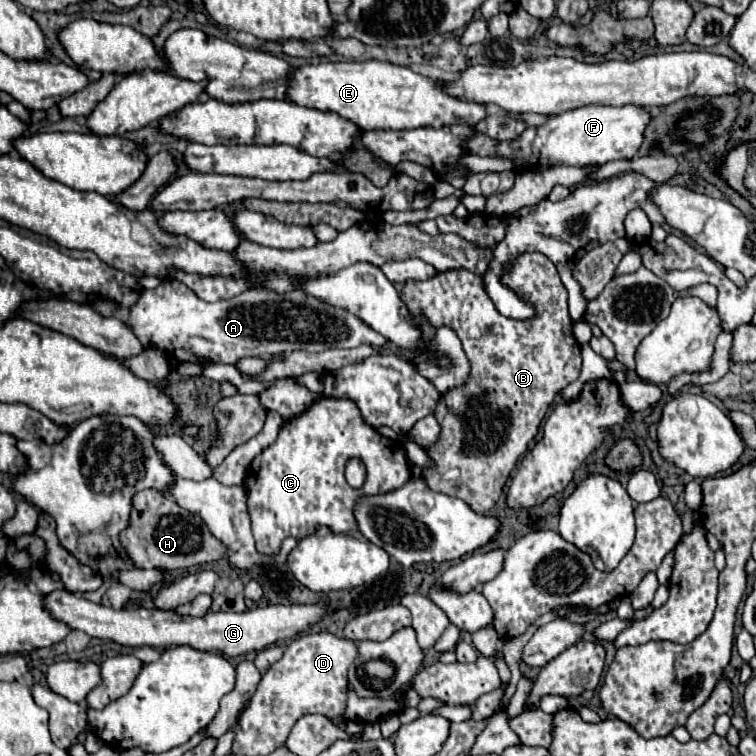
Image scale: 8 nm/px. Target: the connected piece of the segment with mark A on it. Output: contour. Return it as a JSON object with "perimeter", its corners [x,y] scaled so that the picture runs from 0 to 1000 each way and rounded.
{"perimeter":[[[214,369],[206,382],[188,385],[172,406],[167,425],[190,462],[209,459],[217,464],[243,462],[278,480],[310,483],[320,472],[360,472],[378,464],[431,464],[439,459],[505,459],[511,448],[458,409],[429,401],[399,382],[365,388],[352,380],[328,382],[310,396],[275,401],[262,396],[235,369]]]}

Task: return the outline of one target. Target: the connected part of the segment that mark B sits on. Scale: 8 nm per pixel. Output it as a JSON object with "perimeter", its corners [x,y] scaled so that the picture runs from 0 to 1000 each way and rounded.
{"perimeter":[[[693,335],[693,337],[685,337],[685,340],[677,345],[677,353],[675,353],[675,356],[675,360],[664,364],[663,373],[665,377],[677,382],[690,398],[706,403],[706,411],[709,411],[709,414],[706,414],[706,419],[701,419],[701,422],[688,425],[688,422],[675,422],[675,419],[661,417],[659,409],[651,403],[651,396],[643,390],[643,385],[638,385],[638,369],[635,369],[635,364],[630,364],[630,361],[624,361],[624,358],[616,358],[616,356],[601,356],[601,358],[577,361],[571,369],[563,369],[563,372],[537,372],[534,380],[532,380],[532,385],[529,385],[529,396],[532,396],[532,401],[537,403],[542,419],[563,419],[571,433],[595,433],[595,435],[601,435],[603,443],[606,443],[606,448],[611,451],[611,462],[616,464],[616,472],[619,472],[619,480],[622,480],[622,499],[619,499],[619,504],[616,504],[614,509],[590,517],[590,520],[582,525],[582,530],[577,533],[574,552],[577,552],[577,557],[582,560],[582,578],[579,578],[577,586],[571,586],[571,589],[563,591],[563,599],[566,599],[566,604],[574,610],[574,618],[558,618],[558,634],[563,636],[563,642],[566,642],[571,649],[582,649],[582,652],[593,652],[593,655],[598,655],[598,657],[606,657],[606,660],[611,660],[624,676],[630,676],[630,679],[643,679],[643,676],[648,676],[648,673],[656,668],[656,663],[659,663],[659,657],[661,657],[661,652],[664,652],[664,642],[667,642],[669,634],[675,631],[675,623],[680,620],[685,604],[698,597],[698,586],[706,581],[706,575],[709,575],[709,570],[712,570],[712,562],[714,562],[714,557],[720,554],[720,549],[722,549],[728,533],[733,530],[735,520],[743,517],[743,515],[746,515],[751,507],[757,507],[759,501],[765,501],[765,491],[767,491],[767,485],[770,485],[767,456],[765,456],[765,451],[762,451],[759,443],[757,443],[757,430],[759,430],[759,427],[757,427],[757,422],[754,422],[754,417],[751,417],[749,380],[746,380],[746,374],[741,372],[741,364],[738,364],[733,348],[730,348],[722,337],[717,337],[717,335]]]}

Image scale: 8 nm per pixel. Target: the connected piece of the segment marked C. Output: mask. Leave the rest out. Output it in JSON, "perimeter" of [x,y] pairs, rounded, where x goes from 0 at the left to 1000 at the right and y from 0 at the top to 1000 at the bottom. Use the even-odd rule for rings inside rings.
{"perimeter":[[[421,528],[413,533],[407,544],[399,549],[384,554],[376,560],[368,581],[362,589],[349,594],[331,615],[331,623],[323,634],[323,644],[328,652],[328,676],[333,684],[333,705],[339,713],[339,726],[344,731],[365,731],[370,718],[378,710],[399,713],[410,702],[415,702],[418,694],[431,694],[442,705],[460,705],[463,700],[471,700],[468,692],[468,665],[474,655],[497,655],[500,649],[519,649],[521,644],[529,644],[542,634],[537,602],[532,597],[532,589],[524,583],[516,583],[497,573],[495,565],[489,565],[479,549],[474,549],[474,538],[463,533],[460,528]],[[460,607],[476,607],[484,618],[484,636],[481,644],[474,649],[458,639],[455,620]]]}

